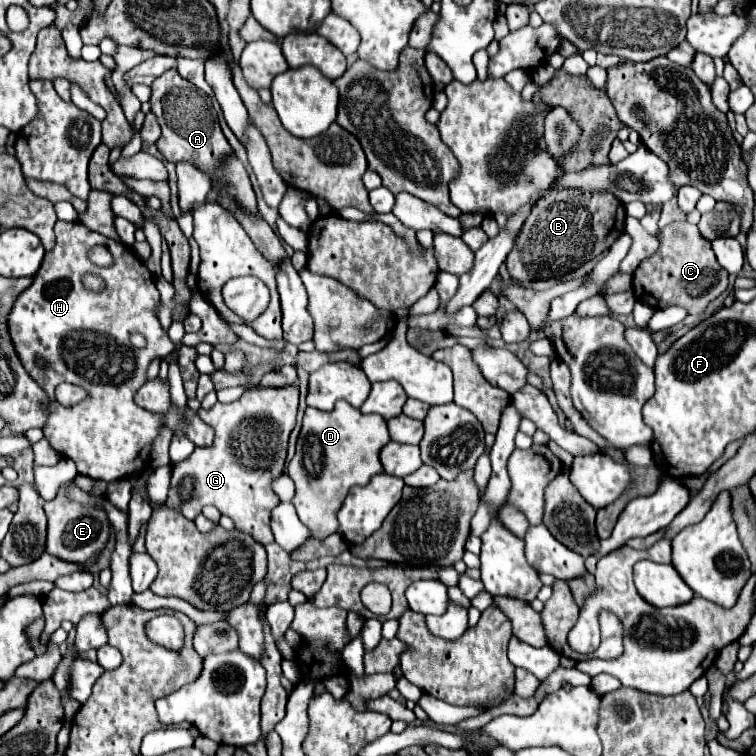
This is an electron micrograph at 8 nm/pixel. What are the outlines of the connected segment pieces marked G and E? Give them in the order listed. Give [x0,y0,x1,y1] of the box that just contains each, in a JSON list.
[[166,382,298,544],[44,490,110,564]]

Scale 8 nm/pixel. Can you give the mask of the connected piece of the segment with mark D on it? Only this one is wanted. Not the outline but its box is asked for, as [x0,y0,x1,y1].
[288,402,390,540]

